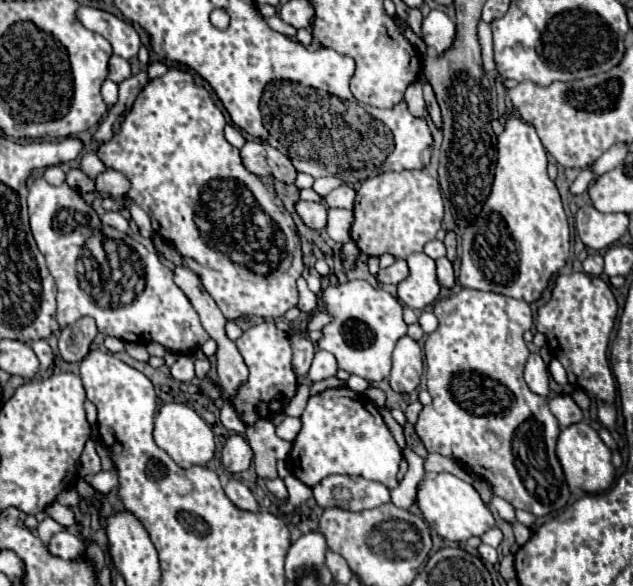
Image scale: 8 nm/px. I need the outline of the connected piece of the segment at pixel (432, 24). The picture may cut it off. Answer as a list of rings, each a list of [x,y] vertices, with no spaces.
[[[430,10],[430,14],[422,22],[422,40],[434,48],[438,54],[448,50],[452,46],[456,28],[450,16],[442,10]]]

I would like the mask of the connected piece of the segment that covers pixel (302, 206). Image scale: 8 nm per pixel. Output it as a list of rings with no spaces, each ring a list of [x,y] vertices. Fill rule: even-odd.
[[[298,200],[296,202],[296,214],[302,218],[302,222],[312,228],[312,230],[322,230],[326,226],[326,218],[328,218],[328,212],[326,212],[326,206],[320,202],[304,202],[304,200]]]

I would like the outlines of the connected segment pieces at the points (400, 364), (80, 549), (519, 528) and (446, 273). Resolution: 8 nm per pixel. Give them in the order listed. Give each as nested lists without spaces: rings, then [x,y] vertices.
[[[410,336],[398,340],[392,356],[392,372],[390,372],[390,388],[400,394],[410,394],[420,386],[424,364],[422,350],[418,342]]]
[[[62,530],[60,534],[56,534],[56,536],[50,540],[48,552],[50,552],[52,556],[58,556],[58,558],[62,558],[62,560],[70,560],[70,562],[72,562],[72,560],[84,558],[86,546],[84,546],[84,542],[82,542],[78,536],[74,536],[74,534]]]
[[[512,522],[510,524],[512,528],[514,528],[514,536],[516,536],[516,544],[518,546],[524,546],[524,542],[528,542],[528,538],[530,538],[530,528],[526,528],[524,524],[520,524],[520,522]]]
[[[448,258],[436,260],[436,268],[438,268],[438,280],[440,280],[440,284],[446,286],[446,288],[452,288],[452,284],[454,284],[456,278],[454,278],[454,270],[452,270],[450,260]]]

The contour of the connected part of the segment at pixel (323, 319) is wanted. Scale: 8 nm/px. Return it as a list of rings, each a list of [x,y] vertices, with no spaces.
[[[316,312],[316,314],[308,320],[306,330],[322,330],[330,320],[332,320],[332,316],[330,316],[328,312]]]

